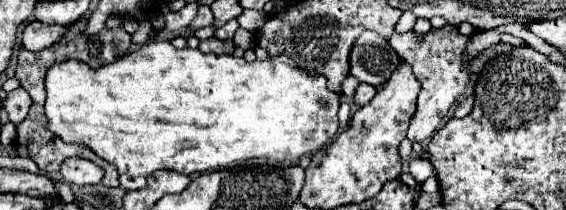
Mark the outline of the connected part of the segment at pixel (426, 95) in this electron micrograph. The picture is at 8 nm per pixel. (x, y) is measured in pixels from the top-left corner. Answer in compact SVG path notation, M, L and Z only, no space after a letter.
M446 24L442 28L432 28L424 38L418 38L414 32L406 32L406 34L392 34L388 44L392 50L398 52L398 56L402 58L402 62L406 62L412 68L412 74L416 76L416 80L420 82L420 94L418 94L418 110L414 114L414 118L410 120L410 128L408 128L408 138L412 142L422 142L428 136L432 136L440 124L446 120L446 116L450 114L452 106L462 98L466 86L472 80L472 62L478 60L482 54L464 60L464 52L466 52L466 44L468 44L470 36L460 34L454 26Z

